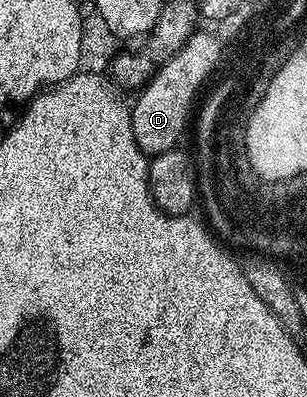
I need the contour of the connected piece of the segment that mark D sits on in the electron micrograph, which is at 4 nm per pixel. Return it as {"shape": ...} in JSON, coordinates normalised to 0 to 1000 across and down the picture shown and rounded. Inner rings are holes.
{"shape":[[[638,76],[622,83],[622,93],[590,113],[580,126],[557,141],[541,144],[508,169],[495,194],[450,224],[453,242],[423,264],[427,275],[427,325],[433,327],[433,348],[446,358],[453,375],[466,380],[466,390],[489,398],[524,388],[528,383],[560,380],[573,370],[570,363],[596,343],[596,330],[612,330],[616,305],[625,300],[629,280],[622,270],[635,262],[635,249],[648,242],[648,229],[661,222],[661,209],[687,191],[687,179],[713,161],[713,149],[726,141],[726,111],[687,81],[658,81]]]}

